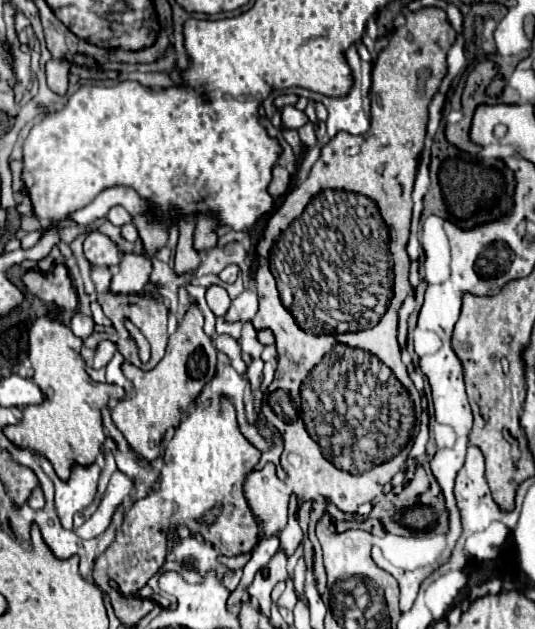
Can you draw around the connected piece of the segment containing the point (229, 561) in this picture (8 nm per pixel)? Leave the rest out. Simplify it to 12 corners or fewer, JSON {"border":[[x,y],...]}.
{"border":[[251,554],[231,558],[219,556],[221,564],[229,570],[237,570],[249,562]]}

